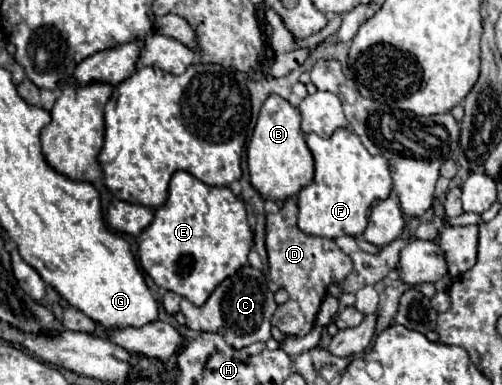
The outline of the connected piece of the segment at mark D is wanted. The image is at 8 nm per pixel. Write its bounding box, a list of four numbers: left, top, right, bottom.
[266,200,354,336]

